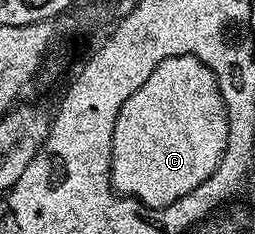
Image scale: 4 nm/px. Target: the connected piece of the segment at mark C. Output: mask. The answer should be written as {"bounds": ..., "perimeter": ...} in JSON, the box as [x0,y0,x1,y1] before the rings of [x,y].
{"bounds":[110,54,228,209],"perimeter":[[[187,54],[166,57],[121,106],[113,126],[110,182],[123,197],[135,198],[154,209],[167,207],[194,191],[218,167],[226,150],[228,134],[226,106],[211,69]]]}

